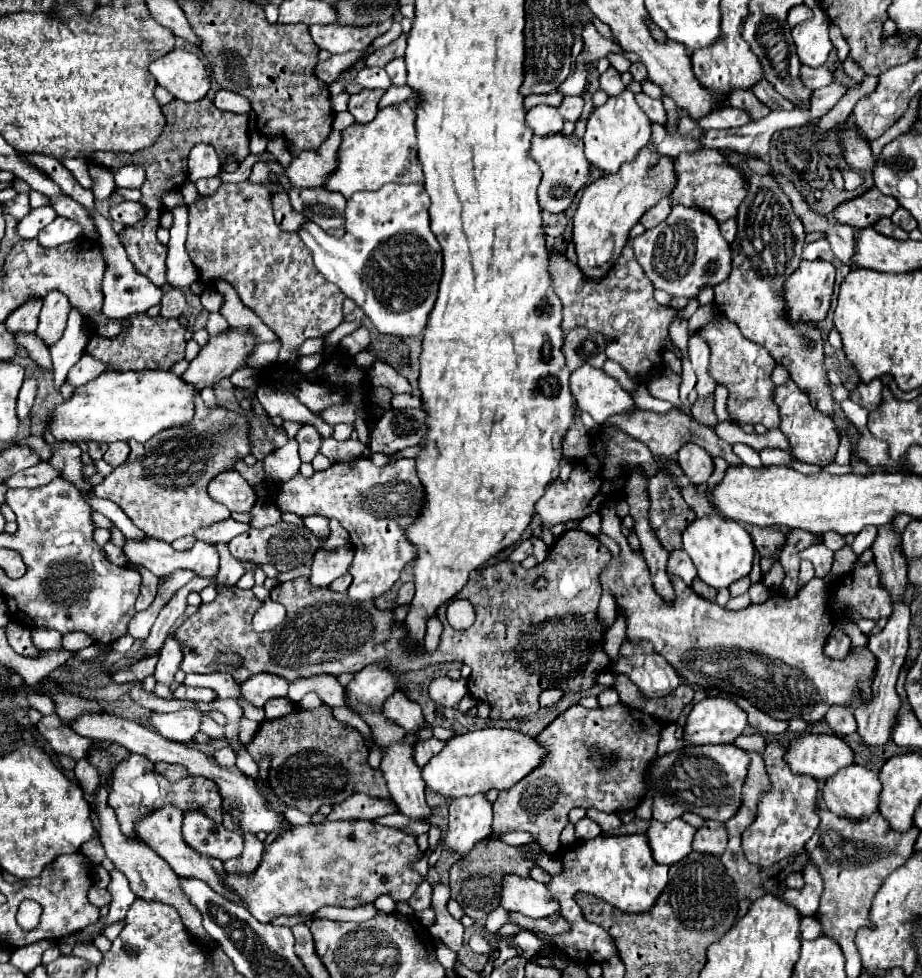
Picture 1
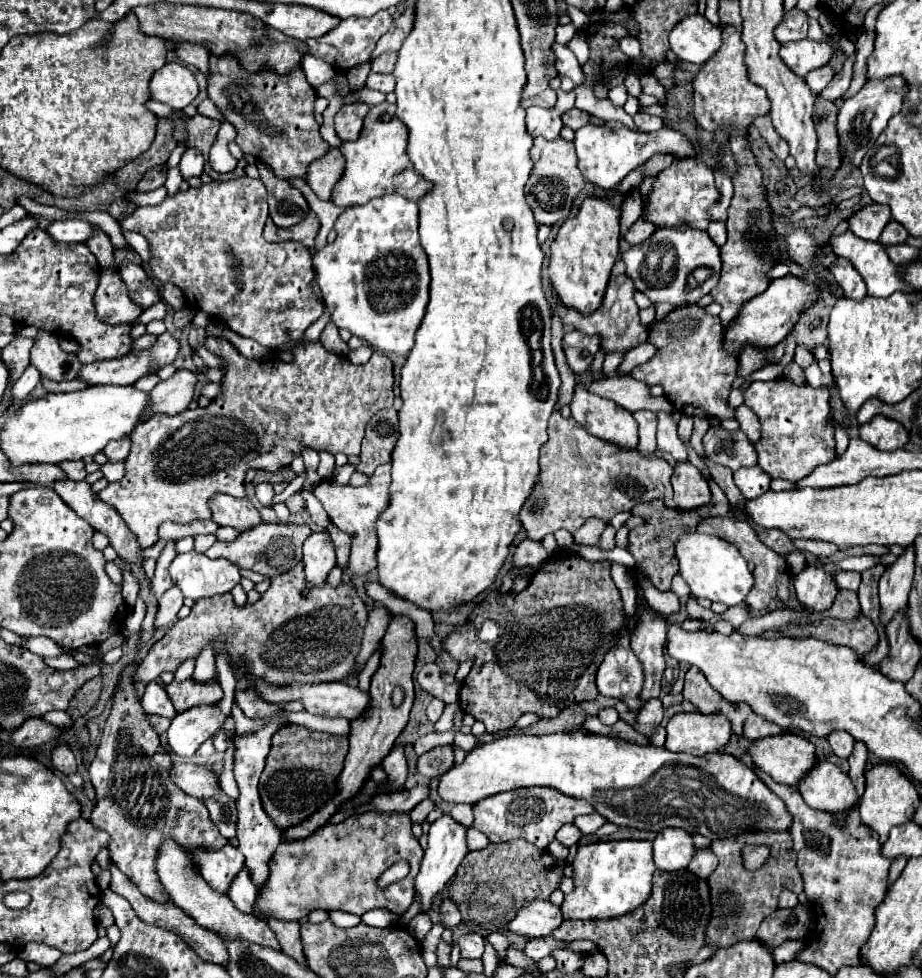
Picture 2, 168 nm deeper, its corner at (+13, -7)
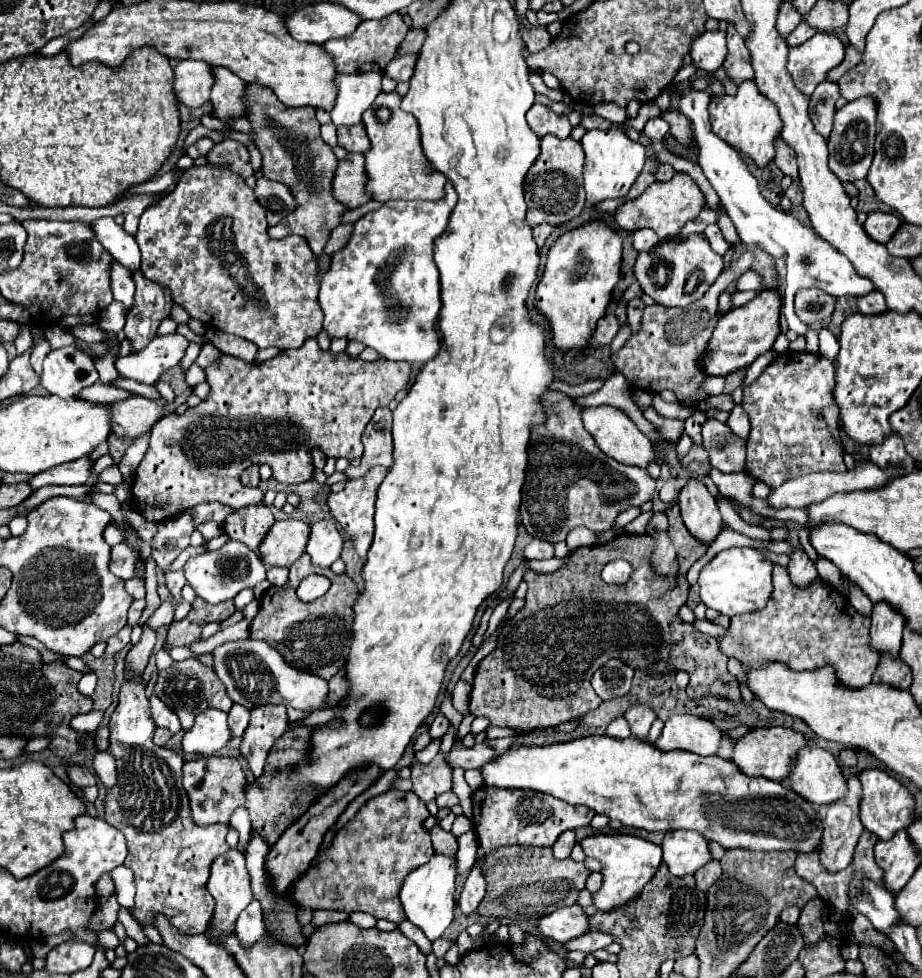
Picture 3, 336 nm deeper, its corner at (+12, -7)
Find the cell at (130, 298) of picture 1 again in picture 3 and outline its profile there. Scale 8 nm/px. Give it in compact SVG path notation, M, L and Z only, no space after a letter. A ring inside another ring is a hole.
M112 301L98 317L98 325L104 329L104 331L122 331L124 327L124 305L118 303L118 301Z

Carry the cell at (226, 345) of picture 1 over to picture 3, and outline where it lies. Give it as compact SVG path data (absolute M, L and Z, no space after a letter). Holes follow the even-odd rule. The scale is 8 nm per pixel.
M130 395L126 401L116 401L112 405L110 427L118 437L136 439L162 417L166 405L166 399L152 401L140 395Z

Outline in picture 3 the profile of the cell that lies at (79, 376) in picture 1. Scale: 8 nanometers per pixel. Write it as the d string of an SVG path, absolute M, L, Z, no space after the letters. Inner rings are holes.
M174 333L154 337L150 345L138 353L130 353L116 361L120 377L136 379L140 383L156 383L156 379L170 367L178 365L188 349L188 339Z

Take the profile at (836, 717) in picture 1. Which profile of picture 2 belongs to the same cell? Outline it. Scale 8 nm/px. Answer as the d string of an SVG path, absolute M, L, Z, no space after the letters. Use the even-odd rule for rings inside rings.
M835 731L835 733L831 733L831 735L827 737L827 741L829 741L833 753L839 755L839 757L849 757L851 751L853 751L853 743L855 743L855 739L853 739L849 733L845 733L845 731Z

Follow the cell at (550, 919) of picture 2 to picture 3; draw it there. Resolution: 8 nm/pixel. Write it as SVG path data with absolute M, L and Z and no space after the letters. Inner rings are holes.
M580 905L562 907L538 921L538 929L544 937L550 937L558 943L566 943L590 931L588 915Z

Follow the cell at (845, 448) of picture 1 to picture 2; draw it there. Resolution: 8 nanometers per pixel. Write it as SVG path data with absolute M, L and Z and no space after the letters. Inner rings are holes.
M793 361L783 371L784 377L796 385L806 384L803 370Z

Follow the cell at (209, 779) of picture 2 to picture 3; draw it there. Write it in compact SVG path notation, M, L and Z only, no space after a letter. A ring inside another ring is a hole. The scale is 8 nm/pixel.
M198 757L184 763L184 789L188 791L192 821L196 825L228 825L234 809L246 803L246 773L234 757Z

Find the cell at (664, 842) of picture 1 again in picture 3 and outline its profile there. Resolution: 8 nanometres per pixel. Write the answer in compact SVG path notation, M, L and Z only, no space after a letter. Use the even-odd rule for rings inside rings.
M670 831L662 841L664 863L674 877L696 873L702 865L712 861L708 841L694 831Z

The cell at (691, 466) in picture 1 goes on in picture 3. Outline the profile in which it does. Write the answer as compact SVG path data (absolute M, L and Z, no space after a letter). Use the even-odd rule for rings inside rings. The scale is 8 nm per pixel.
M692 479L678 497L682 521L686 529L704 545L710 545L722 531L724 521L716 499L708 493L706 485Z

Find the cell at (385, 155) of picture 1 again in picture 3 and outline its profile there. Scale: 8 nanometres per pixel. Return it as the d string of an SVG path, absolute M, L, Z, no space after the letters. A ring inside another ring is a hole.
M380 91L380 95L362 115L362 123L372 143L372 149L366 153L366 173L370 179L366 189L374 195L376 201L382 201L382 203L390 199L438 201L444 197L446 177L438 173L426 159L420 145L418 121L414 119L414 115L400 109L400 101L402 97L396 91L390 91L390 93ZM382 109L390 111L388 119L380 117Z

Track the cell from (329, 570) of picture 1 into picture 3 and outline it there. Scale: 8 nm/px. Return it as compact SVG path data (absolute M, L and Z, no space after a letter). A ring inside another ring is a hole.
M320 519L312 525L306 553L312 557L314 565L330 567L340 557L342 547L344 547L344 539L334 521Z

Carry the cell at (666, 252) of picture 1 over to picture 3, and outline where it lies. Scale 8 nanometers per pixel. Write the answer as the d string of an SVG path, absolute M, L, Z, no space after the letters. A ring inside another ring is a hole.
M696 233L682 241L664 241L652 251L640 253L634 267L634 275L642 291L650 295L658 305L686 307L692 301L698 301L710 289L710 285L716 281L722 269L724 269L722 257L710 249L702 233Z

